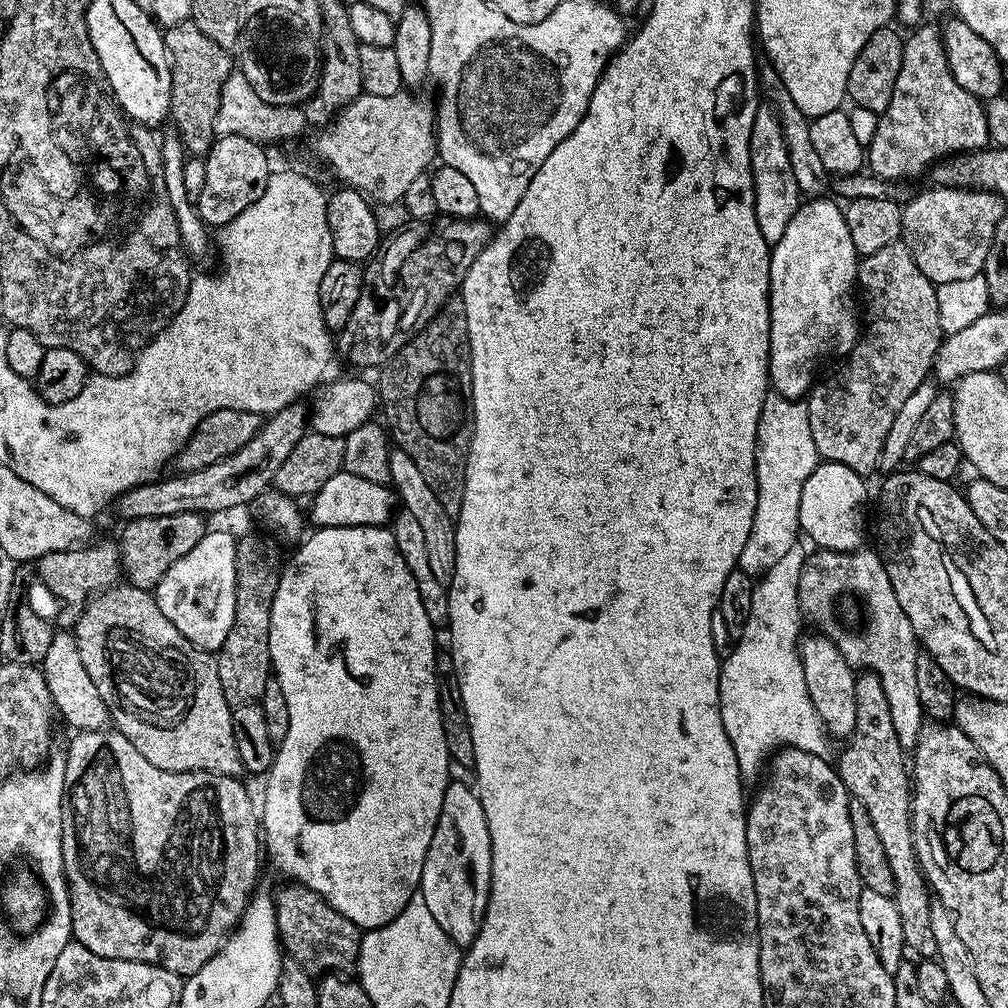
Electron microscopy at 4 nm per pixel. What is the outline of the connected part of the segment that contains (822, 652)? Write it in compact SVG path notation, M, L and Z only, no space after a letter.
M805 635L800 645L802 674L806 674L806 690L810 690L810 702L814 702L814 710L818 710L818 718L822 718L829 737L847 738L854 730L854 718L858 714L858 706L854 706L857 673L848 665L846 658L842 658L838 646L834 646L830 638L811 635Z

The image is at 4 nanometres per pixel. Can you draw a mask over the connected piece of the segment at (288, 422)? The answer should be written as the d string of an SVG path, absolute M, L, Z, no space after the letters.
M300 402L287 404L282 410L271 413L261 423L258 434L254 434L254 438L250 438L250 442L246 442L246 446L242 446L242 450L238 450L232 456L222 458L197 472L175 474L176 476L170 477L169 480L157 478L147 484L135 484L118 498L121 521L160 518L166 514L180 514L182 512L209 514L208 512L224 512L227 508L240 508L243 504L251 505L262 493L273 487L278 474L278 466L282 466L282 462L286 462L286 458L290 458L290 450L294 450L296 443L309 431L310 412L307 407L303 408L302 404Z

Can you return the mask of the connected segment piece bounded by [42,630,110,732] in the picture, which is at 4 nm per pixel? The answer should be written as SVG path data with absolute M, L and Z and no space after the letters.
M53 631L50 650L46 652L42 671L46 686L50 690L53 709L58 713L59 719L61 716L72 730L93 732L109 723L106 702L102 702L98 690L94 690L94 682L90 682L86 666L82 666L82 654L78 654L78 642L71 631Z

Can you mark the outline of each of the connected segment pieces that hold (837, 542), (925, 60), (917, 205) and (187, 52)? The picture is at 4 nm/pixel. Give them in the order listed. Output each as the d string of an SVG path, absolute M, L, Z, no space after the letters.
M831 462L817 463L816 469L802 486L800 526L803 535L820 550L855 550L864 541L864 503L868 500L865 477L850 466Z
M924 22L916 32L904 41L902 70L898 70L898 82L894 82L894 94L890 98L886 118L877 119L874 138L866 146L866 164L871 175L885 182L905 182L929 171L932 165L961 152L974 152L989 147L985 105L972 93L967 93L954 80L941 36L941 29Z
M928 186L907 205L903 205L900 213L900 235L902 243L914 254L914 262L918 262L918 270L926 274L933 284L939 286L946 282L962 282L962 278L974 278L981 275L986 262L986 254L990 251L990 242L994 238L994 230L998 230L998 222L1006 214L1005 197L993 192L982 192L974 188L946 188Z
M191 22L182 24L169 24L163 29L164 49L168 51L168 65L172 75L172 85L170 86L170 124L173 124L175 135L179 136L180 143L184 146L184 151L189 157L203 158L208 155L212 148L212 141L217 139L214 130L214 118L218 110L220 101L220 91L224 85L224 79L234 71L234 56L229 49L218 46L218 42L213 42L211 38L206 38L202 30Z

